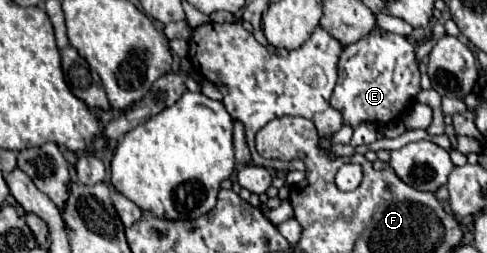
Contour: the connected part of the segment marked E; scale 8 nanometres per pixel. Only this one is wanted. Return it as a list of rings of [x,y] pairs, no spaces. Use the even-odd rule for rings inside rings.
[[[374,30],[370,36],[344,48],[338,62],[338,82],[330,96],[330,106],[342,114],[346,126],[372,122],[386,126],[404,116],[416,100],[420,88],[420,70],[414,62],[414,46],[398,34]]]

